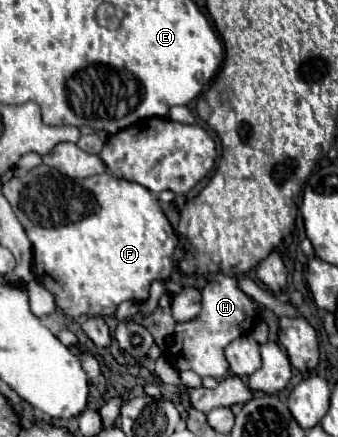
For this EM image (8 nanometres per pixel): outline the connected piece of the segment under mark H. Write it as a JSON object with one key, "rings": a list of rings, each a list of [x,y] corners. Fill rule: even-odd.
{"rings":[[[220,275],[220,279],[212,279],[201,291],[201,295],[202,305],[200,315],[198,315],[194,321],[178,323],[178,325],[176,325],[174,343],[172,343],[170,349],[166,351],[166,357],[168,357],[168,361],[172,363],[172,367],[174,367],[176,371],[186,371],[186,369],[190,369],[190,371],[198,373],[200,377],[210,375],[210,377],[214,377],[214,379],[224,379],[226,373],[228,373],[228,361],[226,361],[226,357],[224,357],[224,347],[226,347],[230,341],[234,341],[236,337],[246,335],[246,333],[250,331],[250,325],[254,325],[254,323],[258,321],[258,313],[260,313],[260,311],[258,311],[258,307],[252,303],[252,299],[250,299],[246,293],[242,293],[242,291],[238,289],[236,279],[226,277],[226,275]]]}

